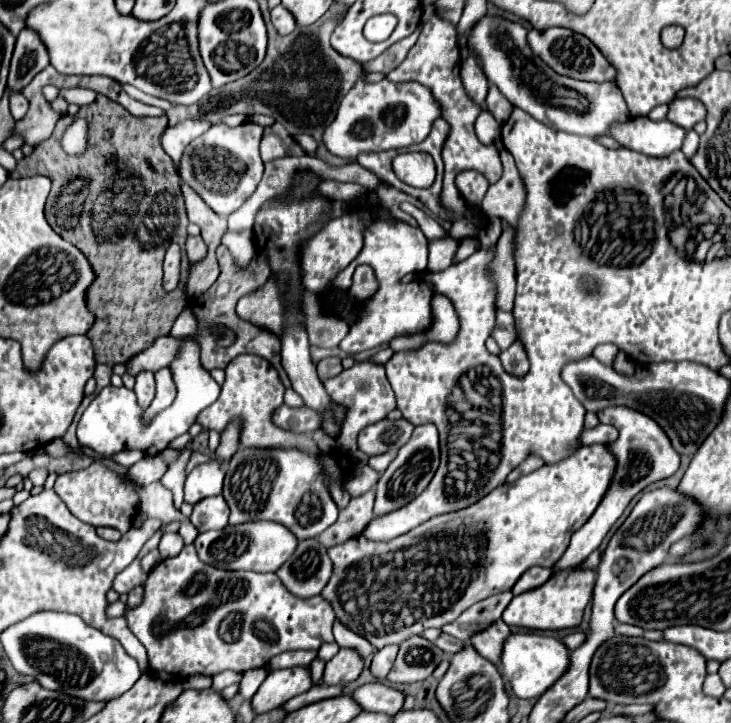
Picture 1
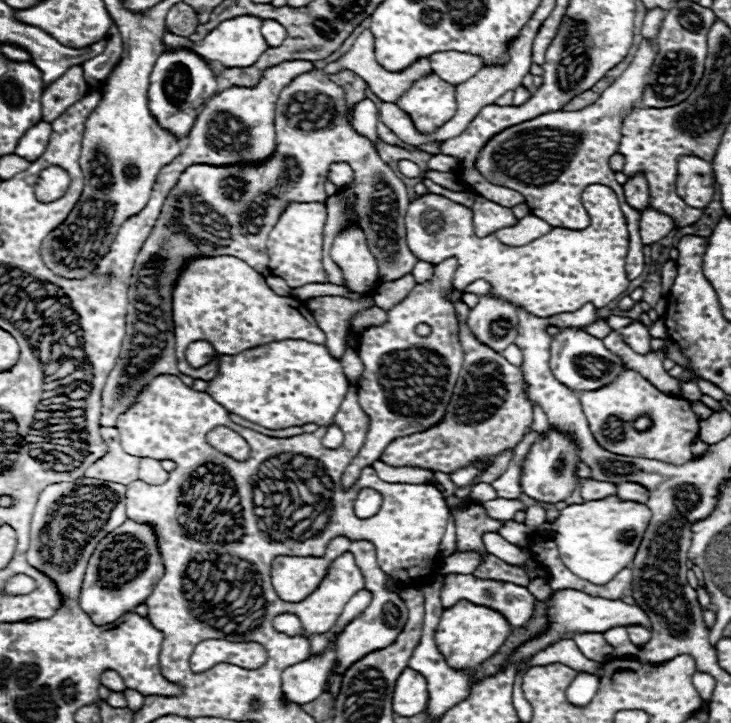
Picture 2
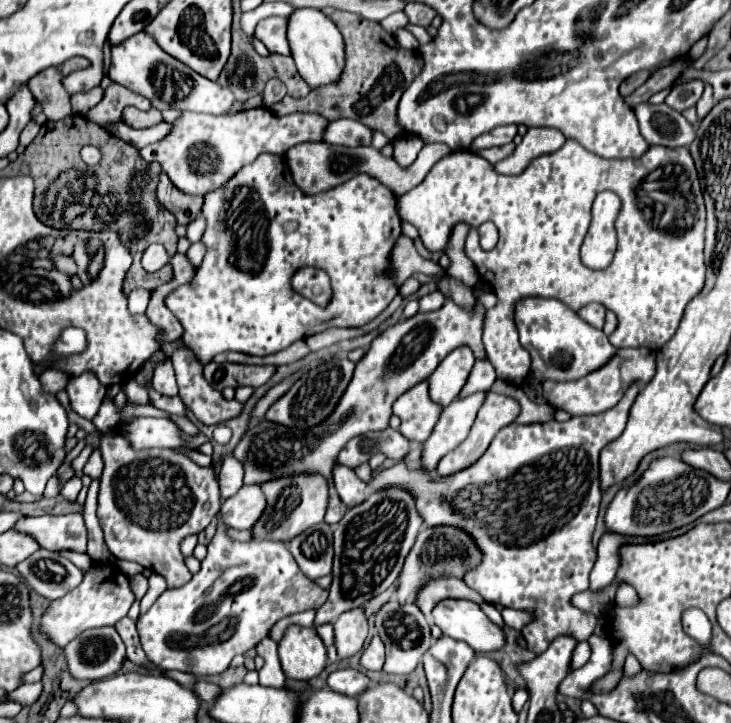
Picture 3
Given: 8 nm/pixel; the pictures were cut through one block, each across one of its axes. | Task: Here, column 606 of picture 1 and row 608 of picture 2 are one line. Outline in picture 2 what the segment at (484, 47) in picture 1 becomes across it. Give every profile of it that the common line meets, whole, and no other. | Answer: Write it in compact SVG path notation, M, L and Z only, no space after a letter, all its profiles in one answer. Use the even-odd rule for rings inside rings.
M126 520L106 538L96 544L92 558L86 566L86 574L80 588L80 608L90 616L96 626L118 620L124 612L134 610L154 590L156 582L164 574L162 554L158 548L156 532L150 524Z

